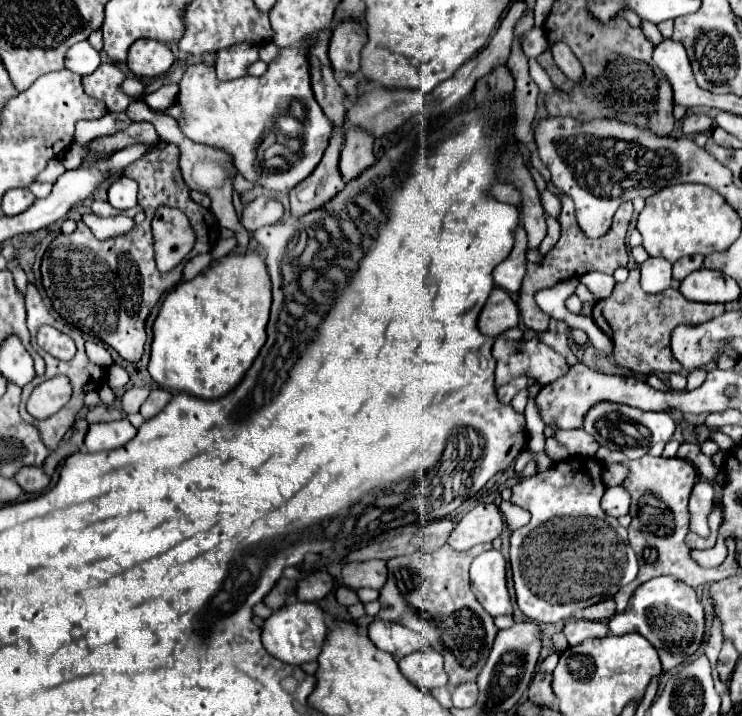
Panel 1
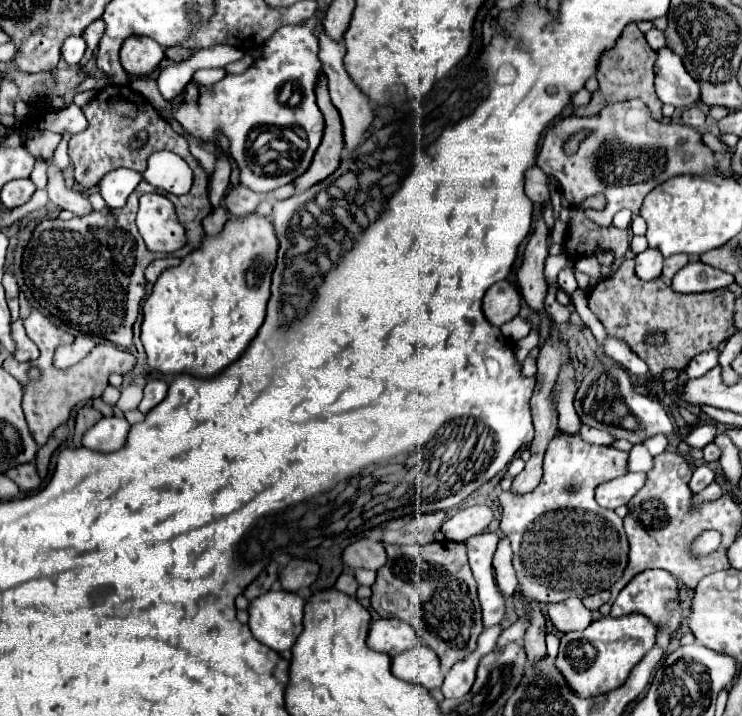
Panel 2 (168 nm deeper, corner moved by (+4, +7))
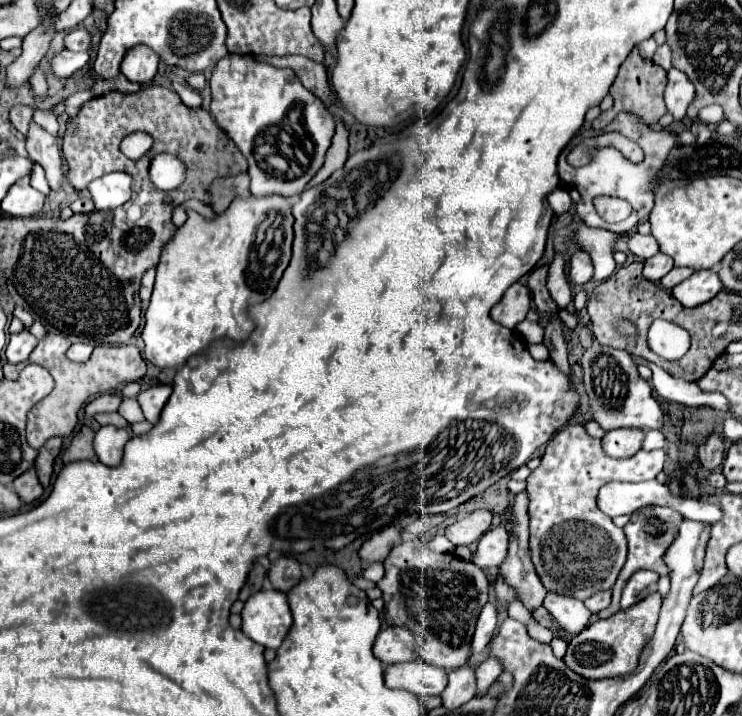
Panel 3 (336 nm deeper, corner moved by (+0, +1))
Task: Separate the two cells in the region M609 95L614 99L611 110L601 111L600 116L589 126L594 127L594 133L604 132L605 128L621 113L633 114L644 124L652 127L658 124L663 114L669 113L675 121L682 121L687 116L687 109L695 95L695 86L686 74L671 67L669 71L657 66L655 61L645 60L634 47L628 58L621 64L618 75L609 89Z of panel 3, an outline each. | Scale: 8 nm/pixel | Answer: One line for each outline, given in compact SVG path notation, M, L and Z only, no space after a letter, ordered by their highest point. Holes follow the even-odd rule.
M634 47L628 58L621 64L618 75L609 89L609 95L614 99L612 109L601 111L600 116L589 125L590 128L594 127L596 130L593 131L594 133L604 132L605 128L621 113L633 114L649 127L656 126L659 118L667 114L663 97L666 86L667 71L657 66L655 61L642 58L638 47Z
M671 67L667 71L667 86L663 97L667 113L674 117L675 121L682 121L687 116L687 109L695 95L695 86L686 74Z

